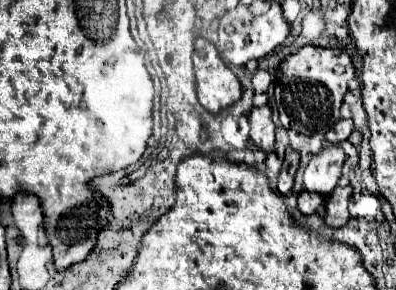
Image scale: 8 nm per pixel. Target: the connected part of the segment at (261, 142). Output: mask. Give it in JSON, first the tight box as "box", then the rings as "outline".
{"box":[249,106,275,154],"outline":[[[267,106],[253,108],[249,112],[249,124],[251,124],[249,138],[253,140],[253,144],[261,152],[271,154],[273,148],[275,148],[275,126],[273,126],[273,120],[271,120],[271,110]]]}

